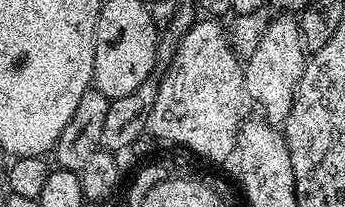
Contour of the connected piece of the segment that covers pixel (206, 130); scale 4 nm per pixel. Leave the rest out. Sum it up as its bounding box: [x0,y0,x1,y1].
[148,19,240,161]

